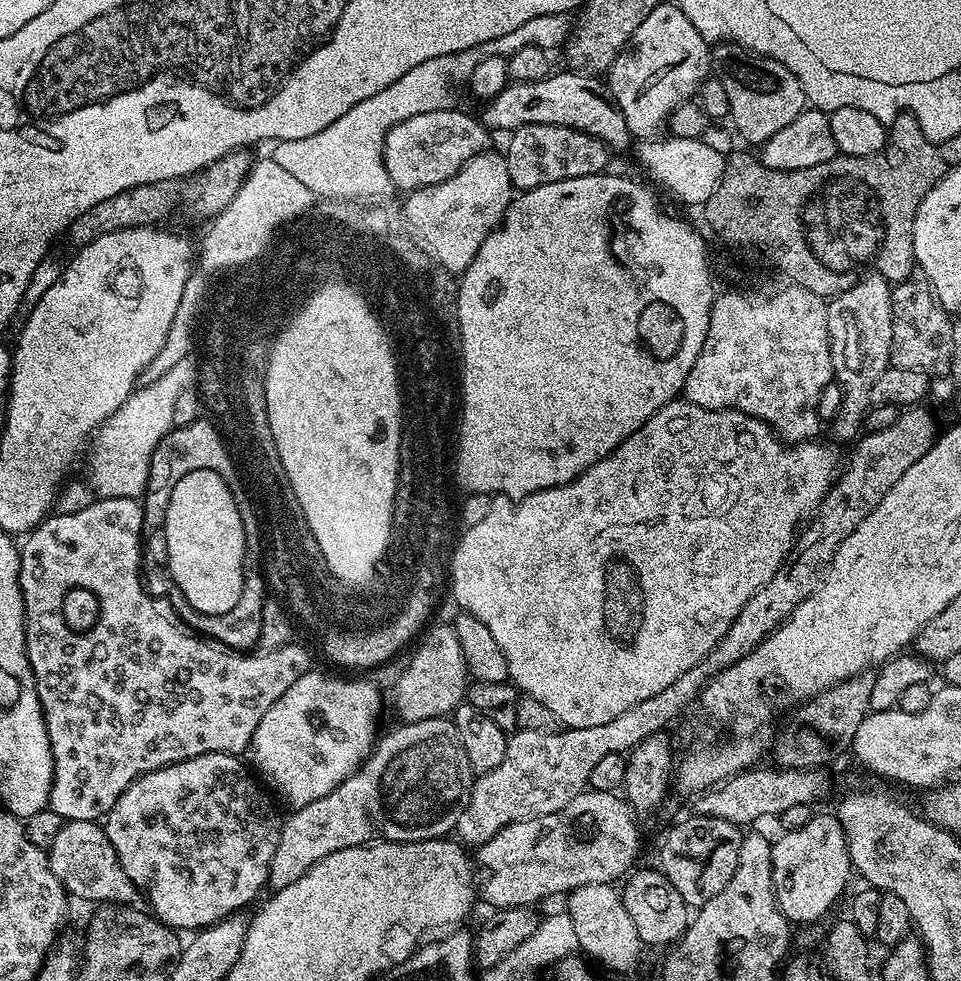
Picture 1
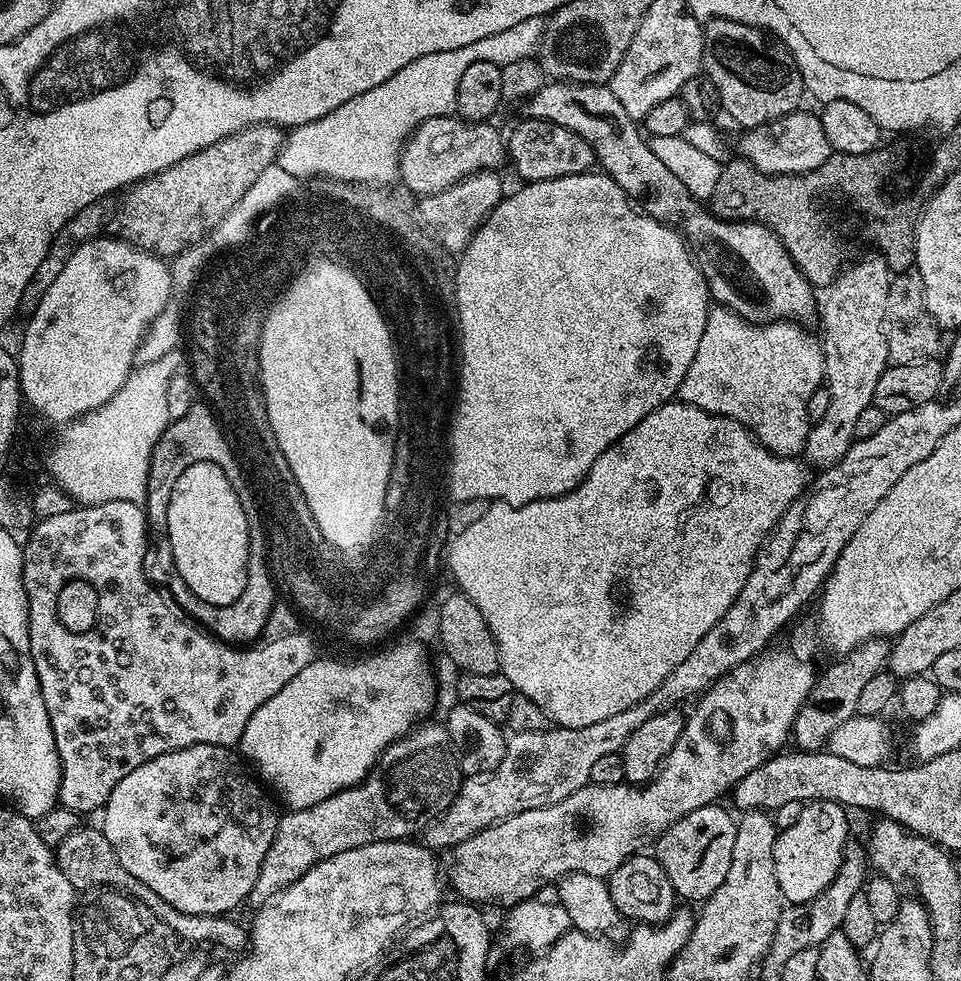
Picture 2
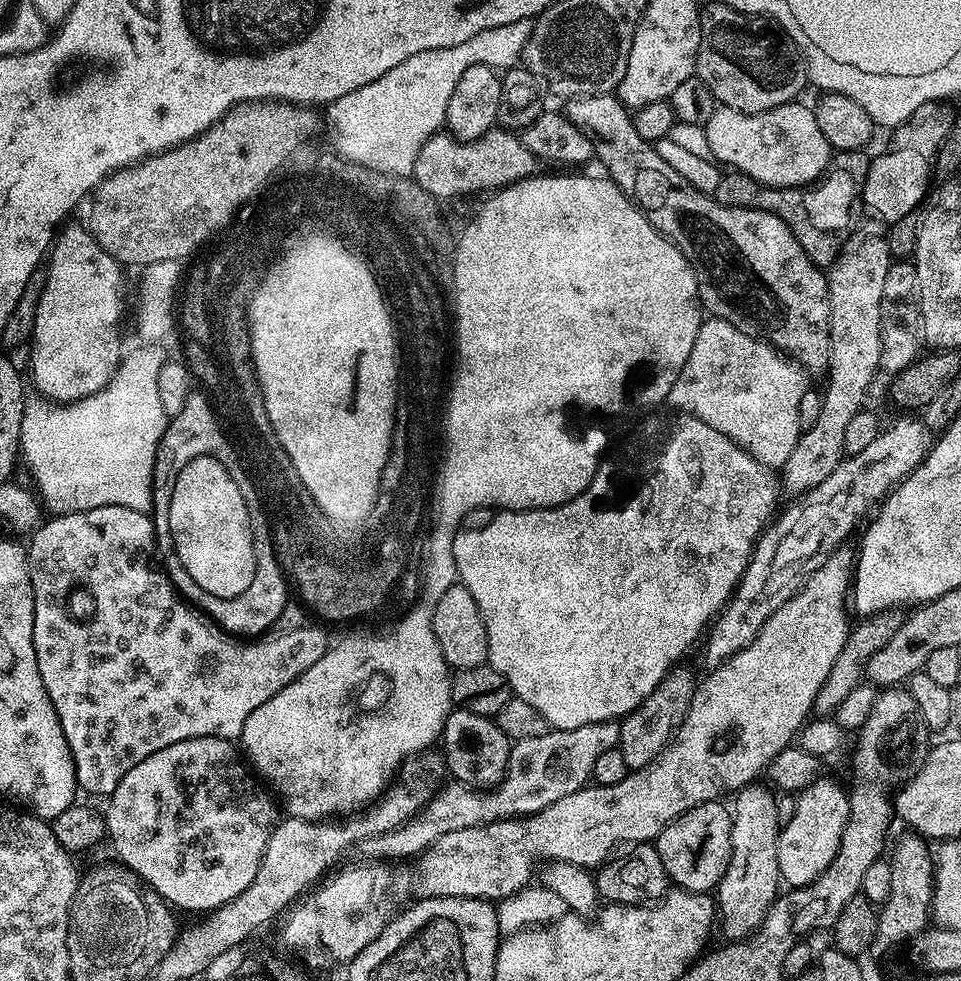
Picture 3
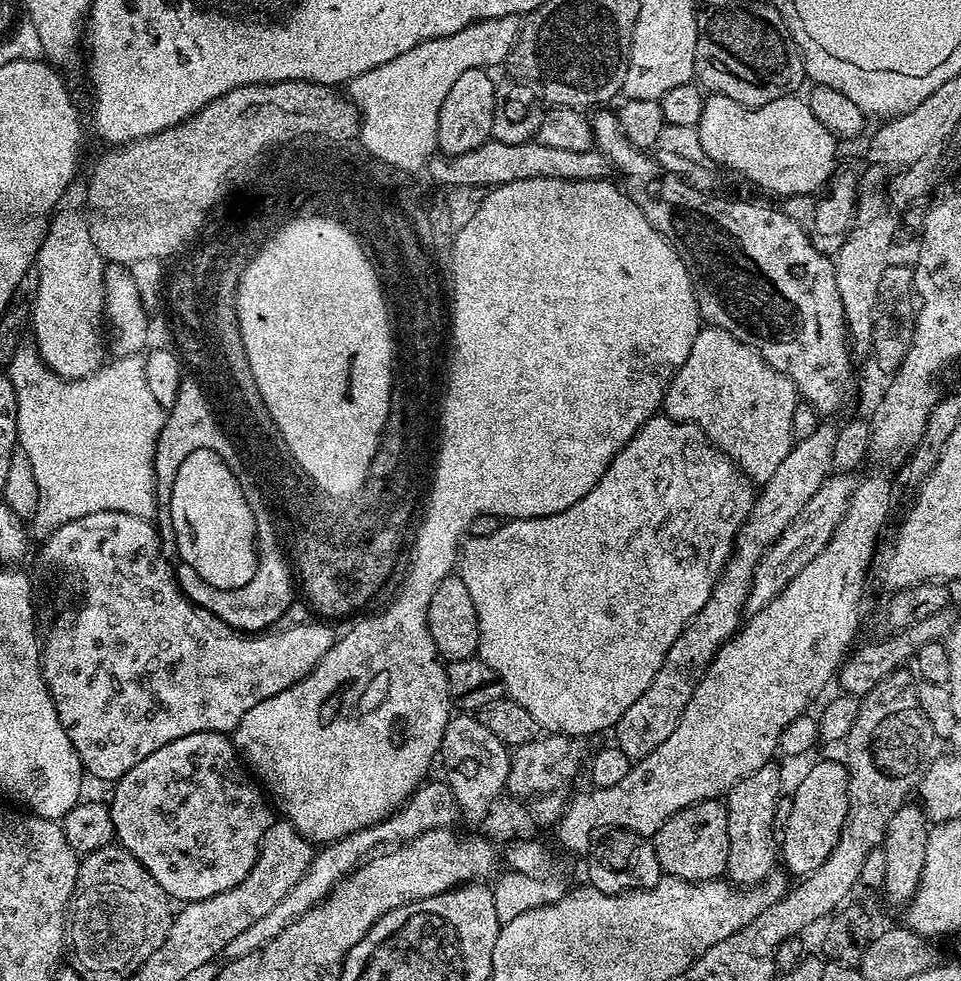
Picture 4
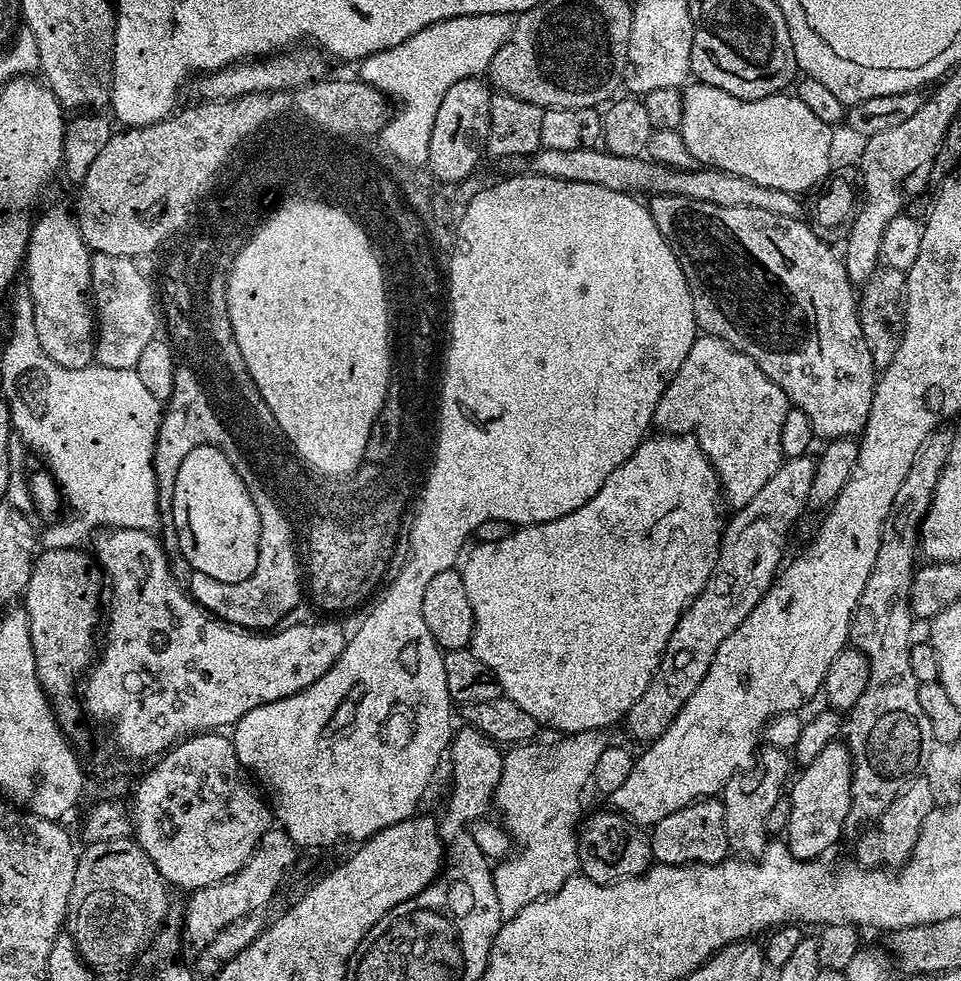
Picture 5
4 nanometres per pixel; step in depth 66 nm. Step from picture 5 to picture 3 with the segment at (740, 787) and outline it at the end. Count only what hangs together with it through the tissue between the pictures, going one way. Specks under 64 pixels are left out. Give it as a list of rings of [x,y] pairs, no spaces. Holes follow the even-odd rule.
[[[760,782],[746,785],[735,793],[736,805],[733,803],[730,808],[732,853],[726,874],[714,889],[718,928],[724,931],[723,939],[728,942],[751,936],[759,928],[768,907],[774,903],[782,888],[778,870],[778,838],[782,825],[778,822],[776,796],[773,789],[768,788],[763,788]]]

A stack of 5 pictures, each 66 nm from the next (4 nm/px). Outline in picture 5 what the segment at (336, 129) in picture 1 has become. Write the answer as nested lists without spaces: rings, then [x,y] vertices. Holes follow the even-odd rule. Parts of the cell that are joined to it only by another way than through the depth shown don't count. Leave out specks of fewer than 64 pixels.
[[[470,14],[439,20],[426,26],[426,30],[418,30],[418,34],[406,38],[406,42],[398,42],[398,46],[390,46],[390,50],[375,52],[359,61],[358,76],[366,76],[373,83],[380,84],[384,95],[393,101],[400,100],[400,109],[391,113],[392,126],[385,132],[385,140],[388,140],[392,151],[397,153],[396,158],[410,165],[427,165],[430,130],[434,130],[434,118],[438,115],[442,94],[446,94],[446,90],[450,90],[454,82],[471,80],[487,73],[490,62],[494,62],[494,54],[498,54],[498,50],[502,50],[502,46],[510,38],[513,23],[513,17],[509,14]]]

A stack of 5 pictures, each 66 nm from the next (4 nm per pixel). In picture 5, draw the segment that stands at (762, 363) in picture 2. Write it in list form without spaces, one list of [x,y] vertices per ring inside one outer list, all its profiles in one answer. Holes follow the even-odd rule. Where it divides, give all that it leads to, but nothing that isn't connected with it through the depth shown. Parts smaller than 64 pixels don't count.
[[[697,335],[686,362],[666,386],[654,410],[653,425],[664,434],[691,434],[716,470],[729,509],[746,506],[785,459],[782,421],[790,405],[782,391],[746,354],[722,338]]]

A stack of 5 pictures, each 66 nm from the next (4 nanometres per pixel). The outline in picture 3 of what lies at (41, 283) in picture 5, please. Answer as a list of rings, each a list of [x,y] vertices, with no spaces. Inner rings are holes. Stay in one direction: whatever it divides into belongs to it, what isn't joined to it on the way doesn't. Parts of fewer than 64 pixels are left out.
[[[65,223],[63,227],[55,233],[54,243],[50,249],[50,255],[46,260],[46,278],[45,289],[42,290],[40,301],[37,303],[37,314],[34,318],[33,328],[30,333],[32,339],[32,380],[30,376],[30,384],[32,384],[39,395],[57,402],[71,402],[73,400],[81,400],[90,394],[94,394],[98,390],[102,390],[108,385],[108,379],[116,373],[116,367],[119,366],[122,359],[122,351],[120,352],[120,311],[124,308],[124,300],[120,297],[120,291],[124,288],[124,272],[125,269],[119,260],[115,260],[112,255],[106,251],[103,246],[92,237],[91,231],[87,227],[84,228],[80,224]]]

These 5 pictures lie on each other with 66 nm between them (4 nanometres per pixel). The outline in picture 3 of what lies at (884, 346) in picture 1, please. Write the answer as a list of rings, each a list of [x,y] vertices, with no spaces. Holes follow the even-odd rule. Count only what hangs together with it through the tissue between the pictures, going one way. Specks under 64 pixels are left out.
[[[864,232],[861,236],[852,234],[844,241],[836,260],[827,269],[828,301],[830,302],[830,322],[828,323],[828,389],[822,392],[822,410],[818,413],[818,422],[814,426],[803,429],[798,438],[798,446],[794,446],[794,454],[786,458],[782,469],[782,488],[793,492],[799,498],[809,492],[818,482],[826,482],[830,474],[844,459],[844,443],[849,423],[865,407],[864,399],[868,396],[868,387],[872,379],[880,372],[880,355],[882,354],[882,334],[880,333],[880,311],[882,310],[882,290],[886,283],[886,270],[894,263],[892,250],[887,239],[875,236],[872,232]]]

